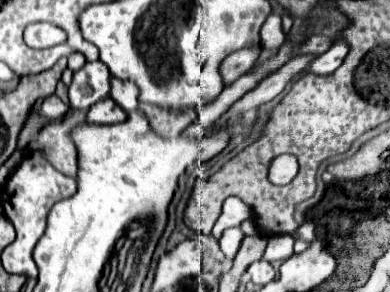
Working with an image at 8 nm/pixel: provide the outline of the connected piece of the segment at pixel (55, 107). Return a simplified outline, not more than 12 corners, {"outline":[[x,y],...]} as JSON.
{"outline":[[56,95],[44,99],[38,115],[44,121],[58,121],[66,115],[64,105]]}

